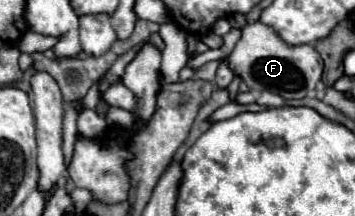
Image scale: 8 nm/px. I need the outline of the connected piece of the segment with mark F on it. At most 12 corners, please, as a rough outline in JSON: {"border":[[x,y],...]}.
{"border":[[254,21],[226,57],[250,89],[306,97],[324,63]]}

